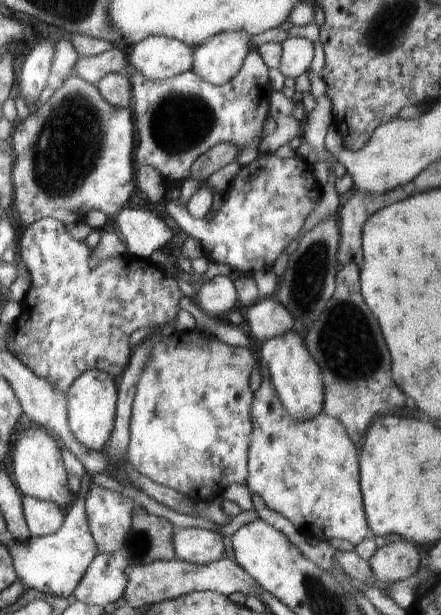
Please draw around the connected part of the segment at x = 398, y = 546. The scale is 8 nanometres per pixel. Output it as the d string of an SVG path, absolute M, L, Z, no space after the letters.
M398 540L378 547L369 563L373 575L390 585L414 576L420 568L421 558L413 543Z

